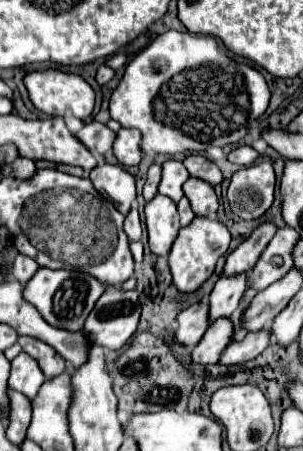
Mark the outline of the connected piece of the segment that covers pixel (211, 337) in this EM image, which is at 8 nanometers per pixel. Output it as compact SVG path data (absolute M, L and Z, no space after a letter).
M222 318L216 320L214 324L208 326L206 334L202 336L202 340L194 346L192 350L192 362L196 364L216 364L218 356L222 356L224 352L224 344L232 342L232 320Z

